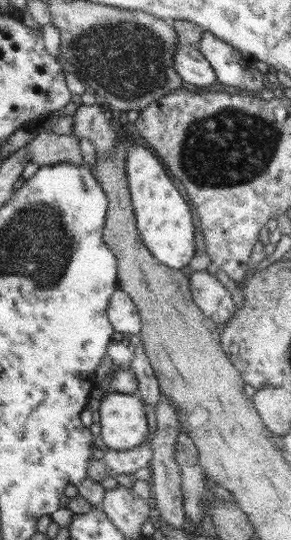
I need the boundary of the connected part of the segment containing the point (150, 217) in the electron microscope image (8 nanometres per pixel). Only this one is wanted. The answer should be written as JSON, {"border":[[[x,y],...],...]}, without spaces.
{"border":[[[133,145],[126,156],[126,177],[134,206],[135,225],[143,243],[160,264],[181,269],[194,256],[194,226],[188,205],[164,174],[162,164],[146,148]]]}

